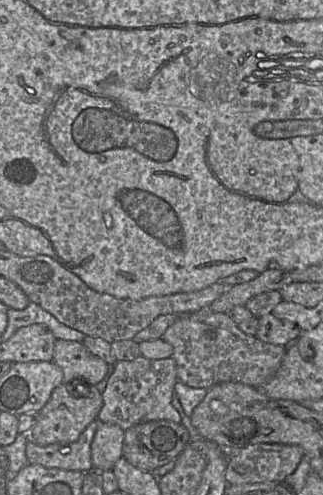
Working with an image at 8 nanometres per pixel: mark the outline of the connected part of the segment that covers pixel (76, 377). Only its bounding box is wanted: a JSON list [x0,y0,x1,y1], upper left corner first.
[53,339,108,390]

